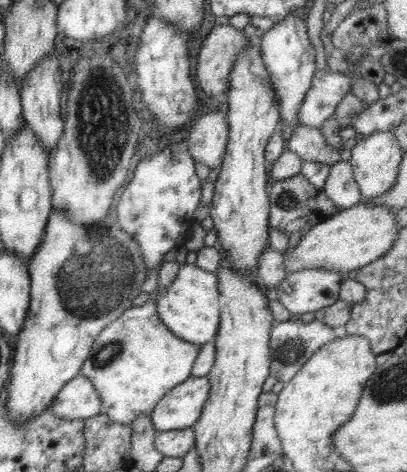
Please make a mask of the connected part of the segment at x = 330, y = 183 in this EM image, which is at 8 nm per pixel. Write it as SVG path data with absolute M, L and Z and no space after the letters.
M338 161L331 166L324 190L325 194L340 209L354 207L363 198L353 177L353 168L349 161Z

